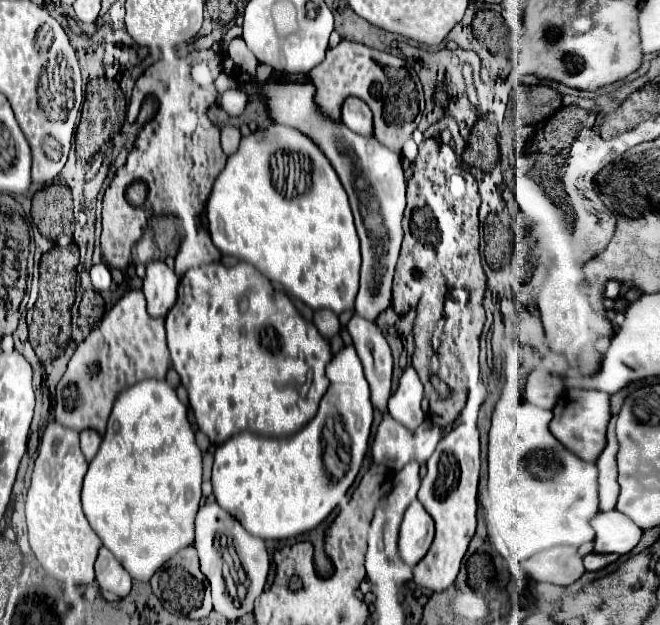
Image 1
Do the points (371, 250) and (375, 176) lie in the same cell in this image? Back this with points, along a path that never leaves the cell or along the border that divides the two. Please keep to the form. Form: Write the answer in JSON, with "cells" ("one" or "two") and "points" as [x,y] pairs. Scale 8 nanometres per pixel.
{"cells":"one","points":[[373,214]]}

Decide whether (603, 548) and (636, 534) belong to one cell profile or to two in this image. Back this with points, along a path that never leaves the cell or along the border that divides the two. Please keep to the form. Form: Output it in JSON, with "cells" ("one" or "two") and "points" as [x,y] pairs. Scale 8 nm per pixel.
{"cells":"one","points":[[619,536]]}

